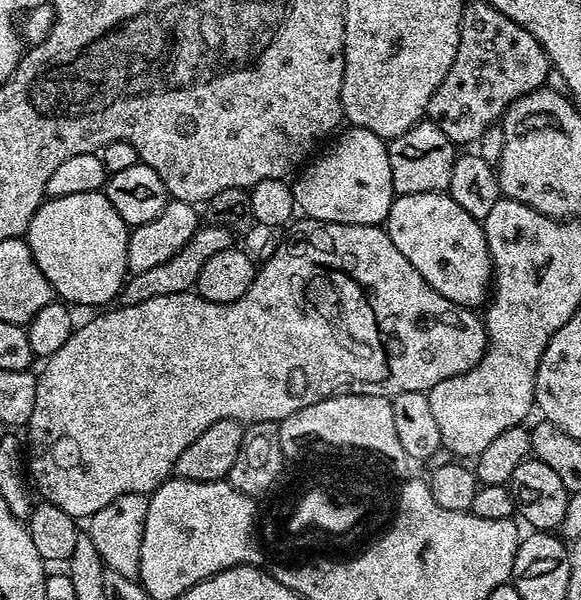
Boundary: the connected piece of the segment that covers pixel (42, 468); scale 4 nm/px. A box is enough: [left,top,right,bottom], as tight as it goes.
[27,220,487,518]

